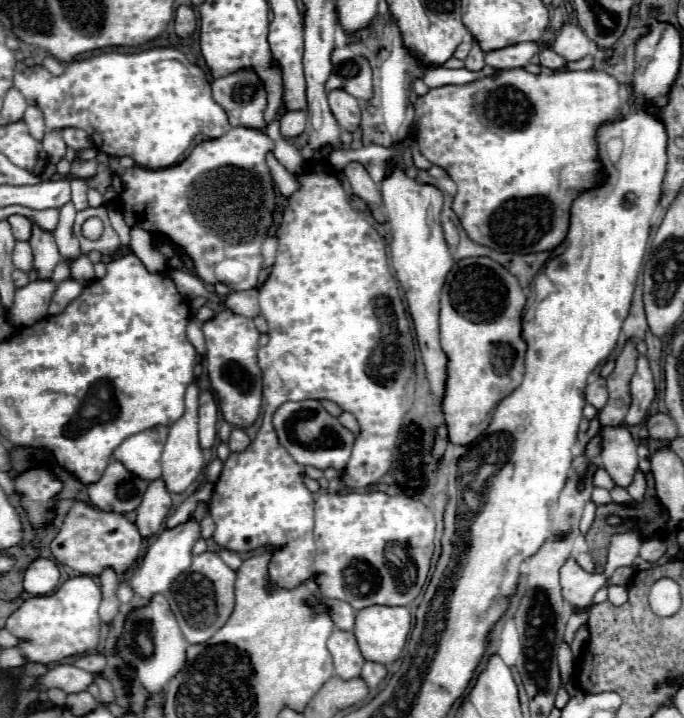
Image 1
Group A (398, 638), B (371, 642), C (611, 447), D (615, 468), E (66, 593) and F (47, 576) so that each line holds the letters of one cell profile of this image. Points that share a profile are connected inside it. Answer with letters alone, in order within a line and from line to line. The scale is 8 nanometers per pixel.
A B
C D
E
F

